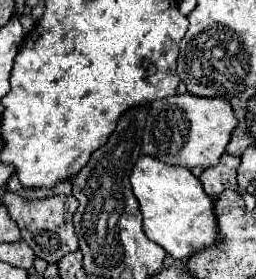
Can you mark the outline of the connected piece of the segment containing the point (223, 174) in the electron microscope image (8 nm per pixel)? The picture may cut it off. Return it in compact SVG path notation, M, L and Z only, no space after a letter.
M223 153L219 165L209 167L201 173L199 181L211 201L217 201L219 193L225 189L237 191L237 167L239 167L239 157Z

